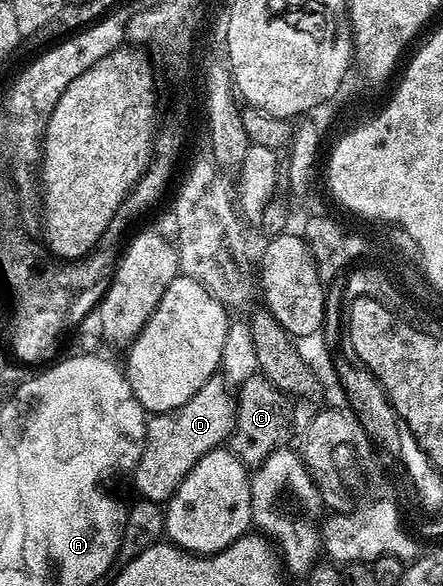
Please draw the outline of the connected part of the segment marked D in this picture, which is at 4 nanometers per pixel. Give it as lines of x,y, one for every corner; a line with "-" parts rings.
214,376
206,384
202,384
202,388
198,388
198,392
194,392
194,396
190,396
190,400
186,400
186,404
165,414
152,414
148,418
142,456
136,461
130,474
137,492
140,493
137,495
145,502
167,503
168,499
172,497
172,493
180,487
182,480
190,472
190,468
194,468
194,464
198,464
198,460
202,460
202,456
206,456
206,452
221,449
231,439
232,429
235,426
236,399
223,377
220,376

